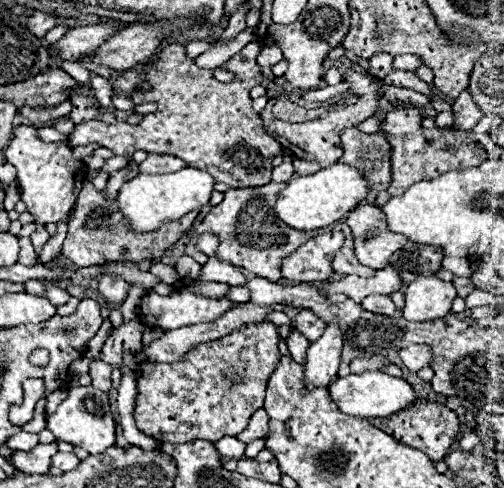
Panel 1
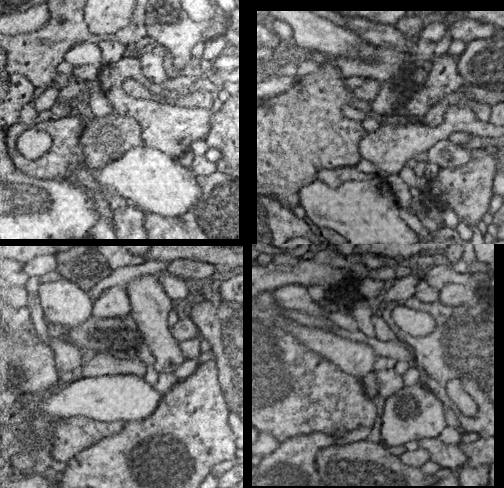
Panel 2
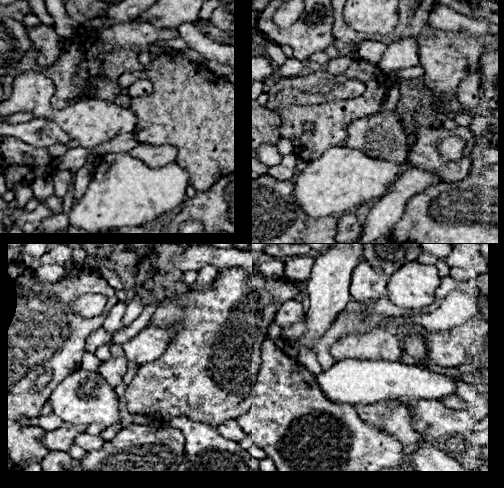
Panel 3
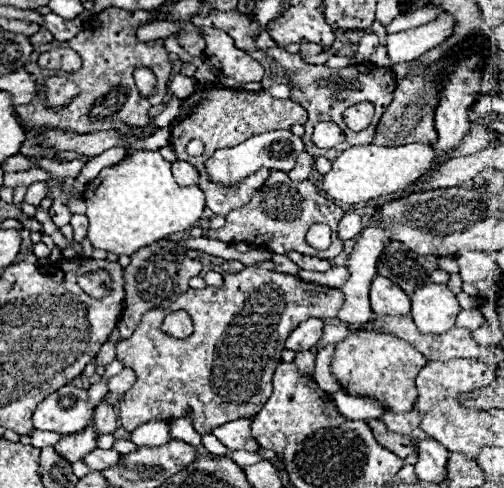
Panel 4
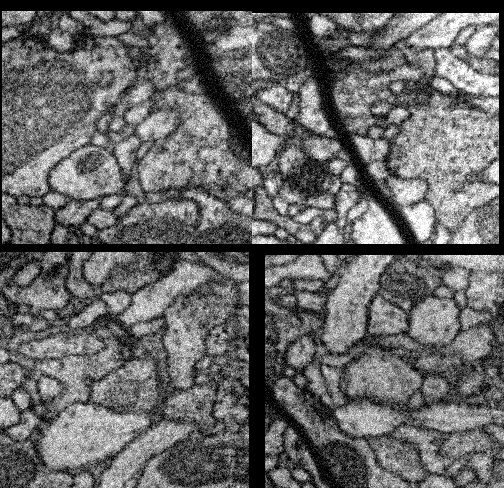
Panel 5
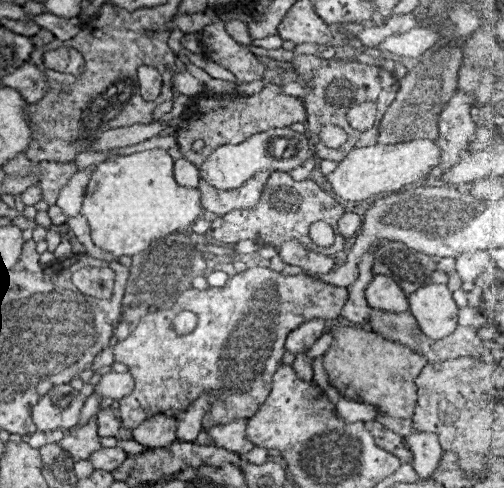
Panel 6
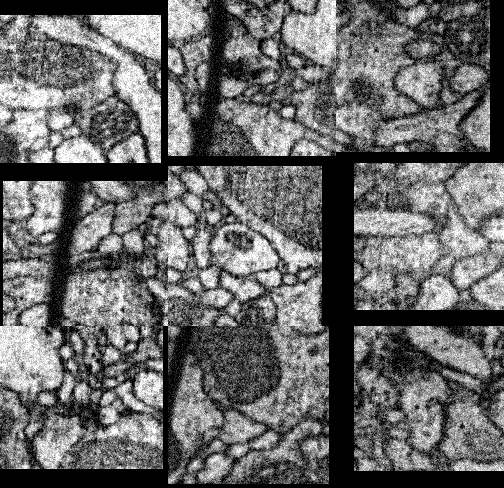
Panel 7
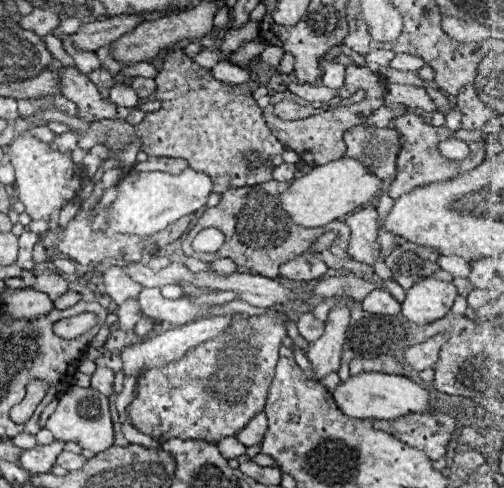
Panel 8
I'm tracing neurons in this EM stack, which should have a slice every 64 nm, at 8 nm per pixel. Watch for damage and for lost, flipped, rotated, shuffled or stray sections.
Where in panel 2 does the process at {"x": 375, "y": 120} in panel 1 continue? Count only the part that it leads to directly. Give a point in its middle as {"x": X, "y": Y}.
{"x": 101, "y": 108}

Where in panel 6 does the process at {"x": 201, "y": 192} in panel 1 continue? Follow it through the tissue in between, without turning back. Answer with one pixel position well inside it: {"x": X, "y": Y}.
{"x": 134, "y": 199}

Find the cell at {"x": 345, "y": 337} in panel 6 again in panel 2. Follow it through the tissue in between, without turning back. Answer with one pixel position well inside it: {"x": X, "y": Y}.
{"x": 101, "y": 365}

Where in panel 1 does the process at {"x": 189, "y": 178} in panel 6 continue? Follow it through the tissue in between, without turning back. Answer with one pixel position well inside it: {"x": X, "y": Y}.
{"x": 156, "y": 164}

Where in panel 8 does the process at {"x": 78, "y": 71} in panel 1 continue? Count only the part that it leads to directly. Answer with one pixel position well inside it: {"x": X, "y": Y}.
{"x": 55, "y": 47}

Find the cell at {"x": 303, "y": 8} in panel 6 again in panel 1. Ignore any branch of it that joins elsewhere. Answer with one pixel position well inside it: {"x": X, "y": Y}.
{"x": 325, "y": 23}

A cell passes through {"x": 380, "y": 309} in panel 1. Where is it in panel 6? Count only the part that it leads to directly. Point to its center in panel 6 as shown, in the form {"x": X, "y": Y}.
{"x": 383, "y": 294}

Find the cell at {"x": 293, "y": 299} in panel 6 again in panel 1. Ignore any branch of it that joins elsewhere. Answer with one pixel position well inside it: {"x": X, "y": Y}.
{"x": 210, "y": 393}

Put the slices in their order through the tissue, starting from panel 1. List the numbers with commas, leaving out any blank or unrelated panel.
1, 8, 2, 3, 5, 7, 4, 6

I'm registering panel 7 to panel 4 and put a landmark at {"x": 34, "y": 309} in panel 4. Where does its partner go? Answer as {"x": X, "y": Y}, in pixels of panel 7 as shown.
{"x": 119, "y": 451}

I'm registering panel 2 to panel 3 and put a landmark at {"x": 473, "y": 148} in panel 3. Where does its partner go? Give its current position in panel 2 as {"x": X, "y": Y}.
{"x": 10, "y": 143}

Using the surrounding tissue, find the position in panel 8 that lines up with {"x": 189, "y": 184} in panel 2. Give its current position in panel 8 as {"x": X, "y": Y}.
{"x": 300, "y": 190}

